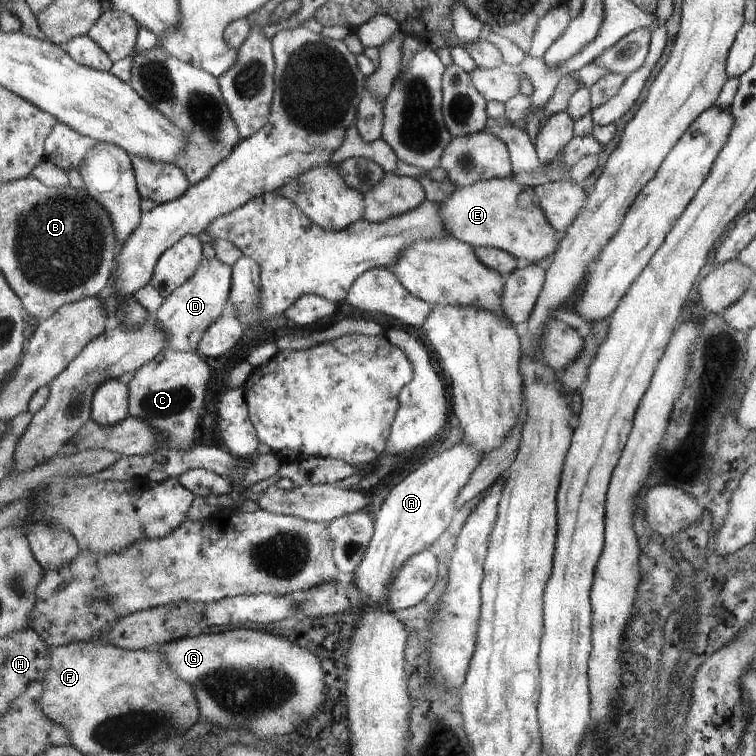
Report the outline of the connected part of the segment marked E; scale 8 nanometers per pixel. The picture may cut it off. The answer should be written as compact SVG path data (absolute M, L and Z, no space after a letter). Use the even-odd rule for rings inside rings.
M515 176L509 178L493 178L493 180L479 180L473 186L455 187L453 196L438 205L439 216L457 240L477 248L497 248L505 250L520 263L540 264L540 261L550 260L557 250L559 242L557 232L545 220L541 212L540 197L534 187L519 184ZM521 194L530 197L529 206L521 208L519 198Z

